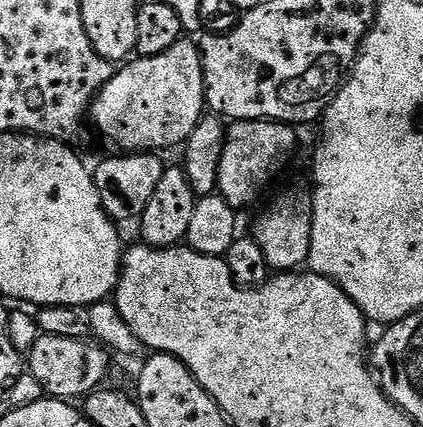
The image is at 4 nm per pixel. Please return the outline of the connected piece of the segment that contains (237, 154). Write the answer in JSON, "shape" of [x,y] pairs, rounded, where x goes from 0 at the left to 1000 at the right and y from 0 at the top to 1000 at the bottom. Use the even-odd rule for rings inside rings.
{"shape":[[[553,283],[532,307],[532,344],[527,347],[527,375],[518,384],[518,422],[513,443],[527,468],[546,478],[553,492],[577,494],[577,482],[589,482],[636,433],[645,426],[645,415],[671,393],[683,379],[683,368],[693,361],[693,349],[702,342],[702,314],[690,293],[671,286],[574,286]]]}

